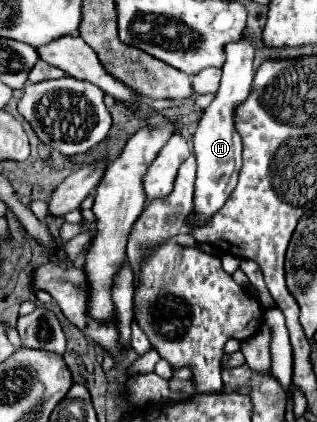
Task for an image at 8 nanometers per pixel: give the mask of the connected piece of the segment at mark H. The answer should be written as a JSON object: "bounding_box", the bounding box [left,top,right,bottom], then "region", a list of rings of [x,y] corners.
{"bounding_box":[195,37,255,221],"region":[[[243,37],[237,43],[229,43],[225,47],[227,61],[223,65],[221,87],[215,95],[215,101],[205,109],[199,127],[195,131],[195,157],[197,157],[197,181],[195,181],[195,221],[207,221],[217,209],[223,207],[227,197],[233,193],[237,185],[237,177],[241,171],[241,137],[233,125],[233,111],[251,91],[253,71],[253,55],[255,47],[249,37]]]}

